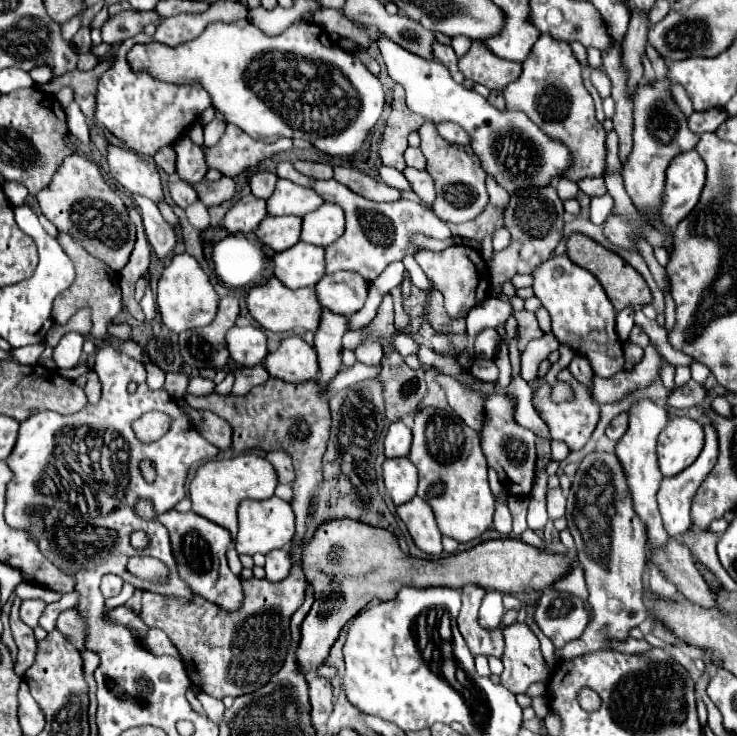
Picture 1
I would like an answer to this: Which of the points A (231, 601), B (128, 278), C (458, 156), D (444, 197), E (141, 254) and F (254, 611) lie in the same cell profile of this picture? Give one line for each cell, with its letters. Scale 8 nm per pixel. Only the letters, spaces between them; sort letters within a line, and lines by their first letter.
A
B E
C D
F

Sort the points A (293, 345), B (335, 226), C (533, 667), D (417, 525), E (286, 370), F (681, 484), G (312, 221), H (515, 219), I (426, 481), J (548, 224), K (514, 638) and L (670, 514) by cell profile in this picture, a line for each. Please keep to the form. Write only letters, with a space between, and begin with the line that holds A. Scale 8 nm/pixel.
A E
B G
C K
D
F L
H J
I

